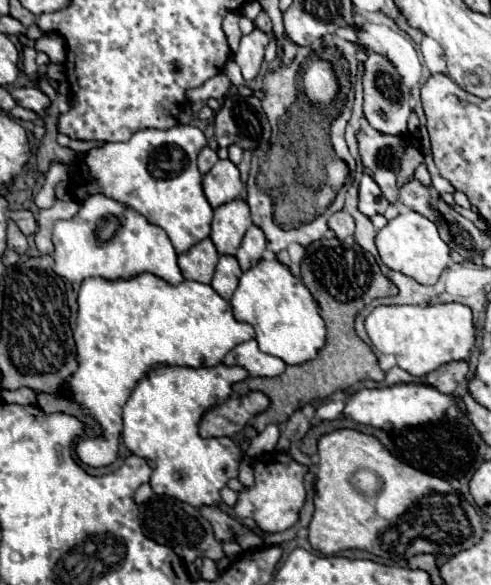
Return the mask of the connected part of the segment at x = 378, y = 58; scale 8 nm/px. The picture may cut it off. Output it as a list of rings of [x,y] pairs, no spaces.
[[[364,49],[364,51],[368,55],[368,59],[364,63],[366,73],[362,77],[362,83],[364,83],[364,115],[376,131],[386,133],[386,135],[396,135],[396,137],[406,141],[404,135],[408,135],[408,117],[412,113],[410,91],[408,91],[408,87],[404,87],[398,71],[394,69],[394,65],[388,59],[384,59],[382,55],[376,55],[370,49]]]

